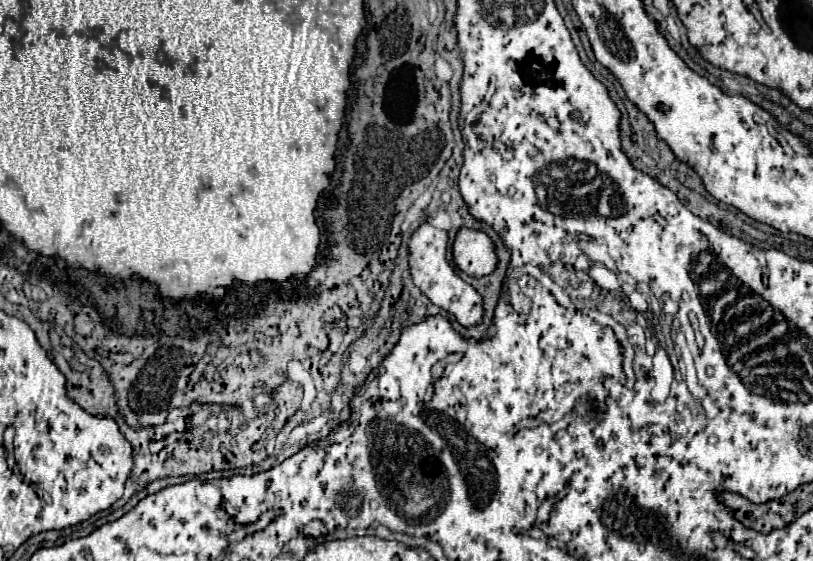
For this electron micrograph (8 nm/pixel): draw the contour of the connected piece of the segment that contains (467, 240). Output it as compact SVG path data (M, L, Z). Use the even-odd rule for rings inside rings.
M462 228L454 240L454 262L470 276L486 276L496 270L496 254L492 240L480 232Z

